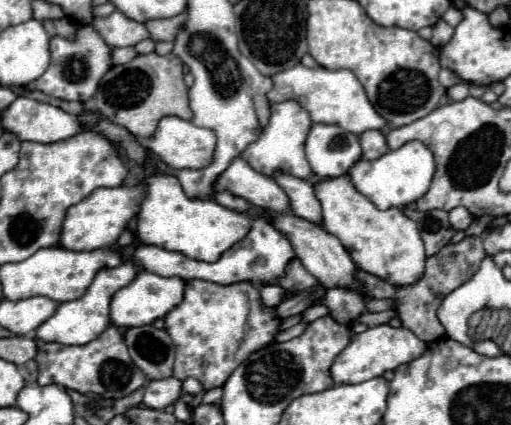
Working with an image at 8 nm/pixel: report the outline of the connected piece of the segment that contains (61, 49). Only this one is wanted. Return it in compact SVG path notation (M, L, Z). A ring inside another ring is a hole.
M86 24L80 28L76 40L64 40L60 36L54 36L50 40L50 52L52 52L52 62L48 70L34 82L34 88L60 100L88 102L98 88L100 78L110 68L112 48L102 40L102 36L94 30L94 26Z

